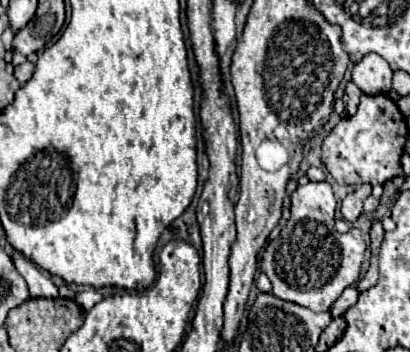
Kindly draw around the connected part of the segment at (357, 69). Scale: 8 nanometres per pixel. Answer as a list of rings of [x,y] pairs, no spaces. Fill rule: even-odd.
[[[368,53],[354,65],[352,81],[368,95],[388,93],[392,87],[392,69],[378,53]]]

